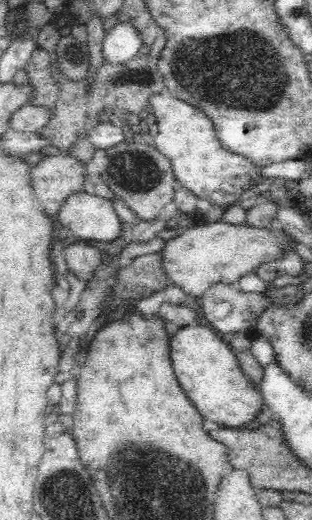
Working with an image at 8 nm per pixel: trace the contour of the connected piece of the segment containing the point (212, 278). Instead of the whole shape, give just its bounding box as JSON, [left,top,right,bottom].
[160,222,293,297]

